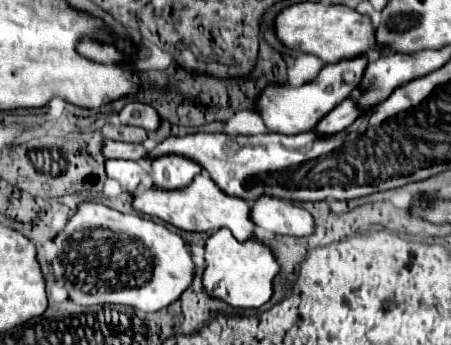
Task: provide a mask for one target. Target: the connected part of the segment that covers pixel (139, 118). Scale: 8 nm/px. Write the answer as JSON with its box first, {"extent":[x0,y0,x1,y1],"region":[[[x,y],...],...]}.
{"extent":[118,101,160,131],"region":[[[138,101],[128,103],[118,117],[122,125],[136,125],[146,131],[156,131],[160,127],[160,115],[156,113],[156,109]]]}

